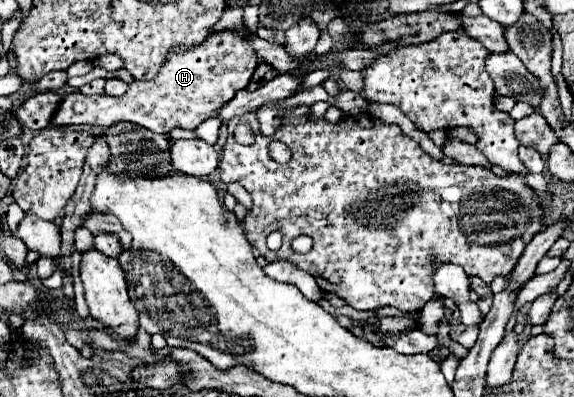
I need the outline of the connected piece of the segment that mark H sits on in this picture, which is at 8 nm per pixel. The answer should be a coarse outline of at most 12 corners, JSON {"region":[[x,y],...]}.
{"region":[[218,31],[176,47],[122,97],[70,93],[52,125],[194,131],[246,89],[258,57]]}

